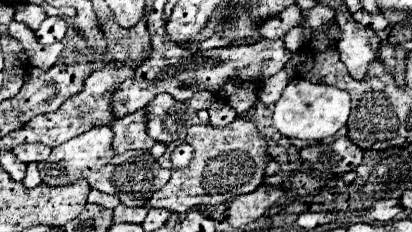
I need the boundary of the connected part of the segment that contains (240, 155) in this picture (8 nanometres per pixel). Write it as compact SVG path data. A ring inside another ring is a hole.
M236 116L226 128L214 126L192 126L184 142L194 146L194 158L188 168L174 170L172 178L152 194L152 208L166 208L170 212L188 212L196 206L218 206L232 200L238 194L254 192L268 166L268 140L258 132L254 120Z

